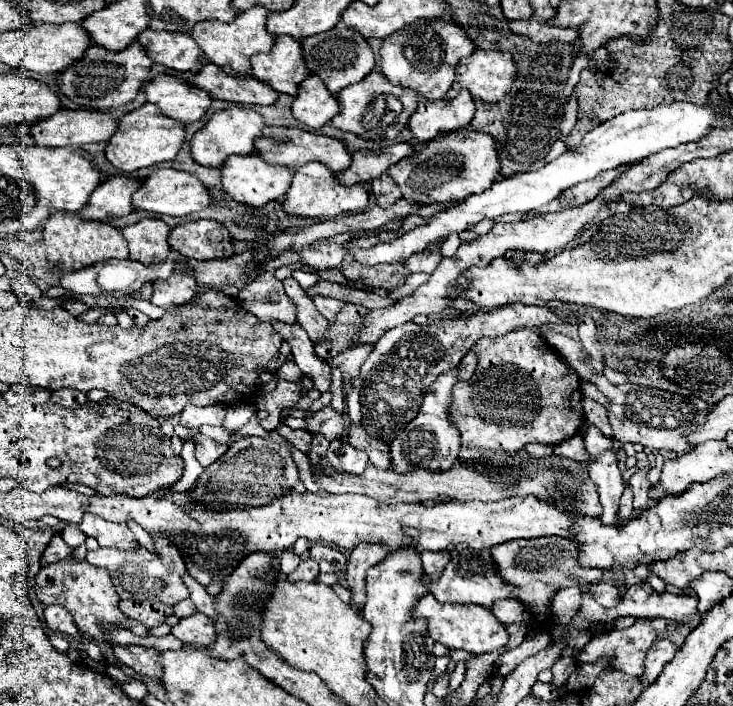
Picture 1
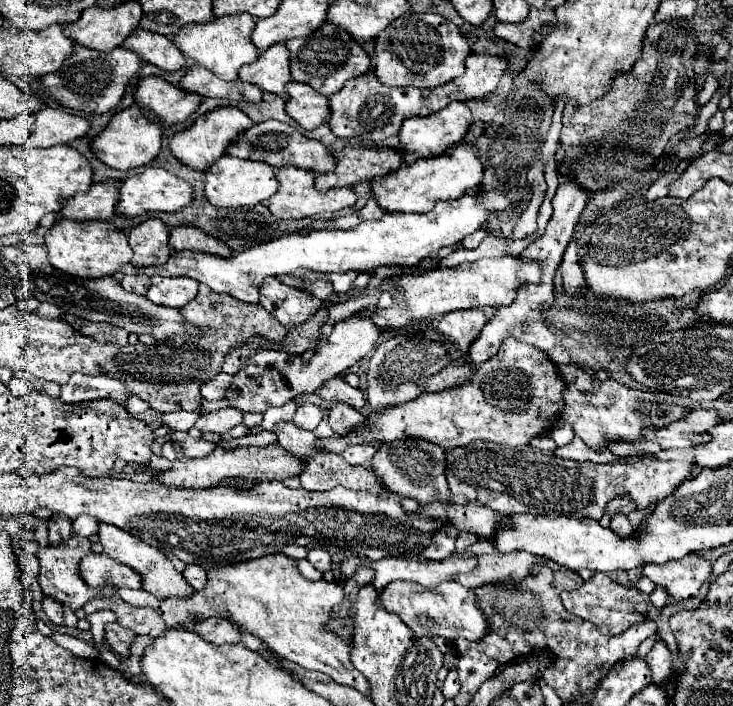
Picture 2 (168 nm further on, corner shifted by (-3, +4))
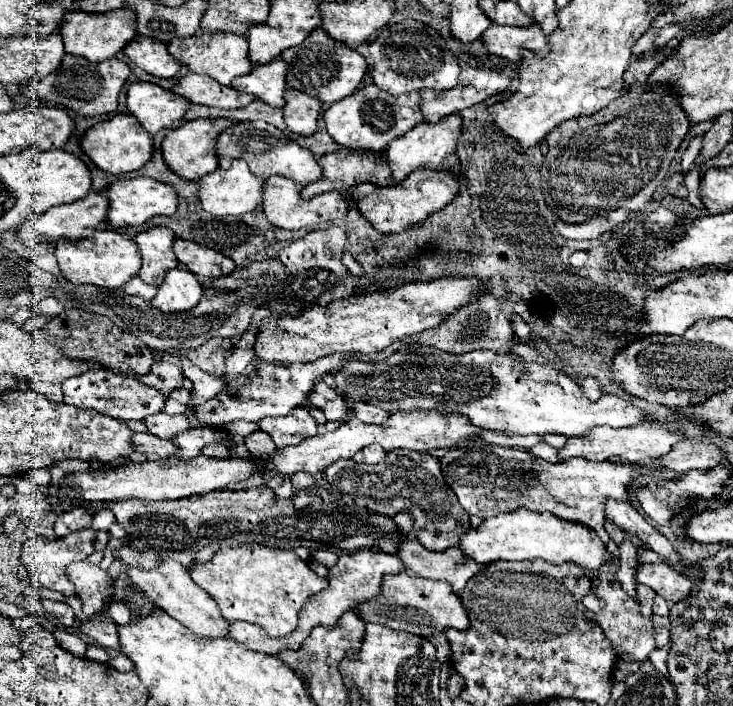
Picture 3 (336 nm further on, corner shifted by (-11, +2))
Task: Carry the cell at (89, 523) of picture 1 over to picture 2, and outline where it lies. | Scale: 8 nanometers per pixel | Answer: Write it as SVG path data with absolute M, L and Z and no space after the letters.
M106 523L98 525L98 537L100 537L100 543L102 543L104 551L110 557L116 557L116 561L122 561L124 565L130 565L132 569L136 569L142 575L144 589L148 593L156 595L158 599L166 599L166 597L190 597L194 593L194 589L186 583L186 579L182 577L182 573L178 573L172 567L172 563L164 557L164 553L158 551L156 547L140 541L138 537L134 537L132 533L126 533L124 529L118 529L118 527L106 525Z

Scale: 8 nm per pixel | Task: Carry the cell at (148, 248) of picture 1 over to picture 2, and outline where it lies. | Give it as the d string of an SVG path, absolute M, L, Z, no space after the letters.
M146 219L144 223L132 227L128 239L134 251L132 257L134 267L164 265L170 257L168 229L160 219Z

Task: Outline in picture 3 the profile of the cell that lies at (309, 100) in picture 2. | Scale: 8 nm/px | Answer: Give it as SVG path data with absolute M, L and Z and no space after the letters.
M286 89L284 93L286 105L284 105L284 121L290 133L308 137L318 129L318 115L320 115L320 103L314 97L300 95L300 91Z

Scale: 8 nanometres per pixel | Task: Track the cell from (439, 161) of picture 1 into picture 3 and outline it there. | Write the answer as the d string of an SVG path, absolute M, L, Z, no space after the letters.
M418 169L398 185L376 187L372 183L362 183L360 187L354 187L348 193L348 197L356 201L356 209L360 211L360 215L378 233L402 233L410 227L422 223L430 213L440 211L446 203L452 201L452 197L456 193L458 193L458 179L452 173Z

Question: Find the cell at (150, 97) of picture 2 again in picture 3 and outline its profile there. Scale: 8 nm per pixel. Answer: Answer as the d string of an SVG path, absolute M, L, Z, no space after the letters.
M132 83L126 95L128 113L150 133L158 133L164 127L176 125L188 111L190 103L172 91L166 91L154 83Z

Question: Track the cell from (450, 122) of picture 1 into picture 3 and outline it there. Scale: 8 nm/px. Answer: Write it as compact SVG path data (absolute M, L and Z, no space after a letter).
M452 115L452 117L444 117L438 123L420 123L406 135L394 139L394 143L390 143L390 147L386 149L386 157L382 155L384 163L392 171L394 181L390 181L390 183L400 183L402 179L406 179L412 171L416 171L420 167L434 169L438 163L442 163L444 157L456 153L456 139L460 135L460 129L462 129L462 119L458 115Z

